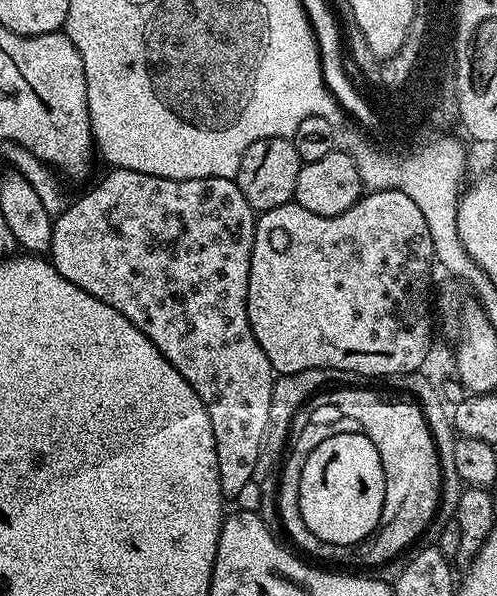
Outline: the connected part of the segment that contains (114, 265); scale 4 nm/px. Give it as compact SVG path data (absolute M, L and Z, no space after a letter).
M118 167L108 172L86 195L81 195L73 204L71 202L64 208L61 214L53 219L53 236L51 237L48 258L53 264L53 268L67 281L79 285L91 297L99 297L111 309L123 313L131 325L135 325L149 338L179 369L181 376L199 393L207 413L211 417L211 429L215 433L215 453L219 457L219 485L221 494L226 500L236 500L237 494L245 488L248 483L253 482L252 474L255 468L255 461L259 456L259 445L263 438L263 429L266 428L267 412L271 410L271 389L275 372L271 361L267 361L267 353L255 341L255 333L249 324L247 317L247 285L249 284L249 274L251 273L251 253L253 252L253 229L255 226L255 212L247 197L237 188L236 182L231 179L220 179L211 177L210 179L168 179L167 177L155 177L147 173L139 173L131 169Z

